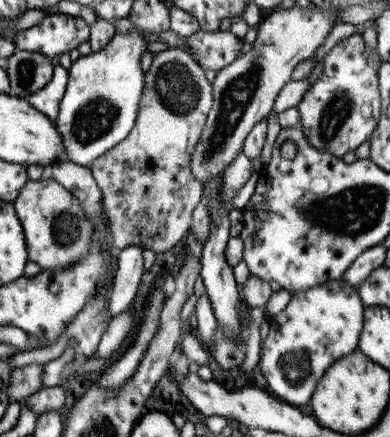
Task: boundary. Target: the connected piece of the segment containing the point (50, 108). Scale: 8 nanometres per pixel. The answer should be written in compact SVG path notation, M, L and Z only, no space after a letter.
M59 64L52 69L51 79L45 83L41 90L35 94L29 95L26 100L33 109L45 115L51 122L57 115L59 101L65 91L68 78L67 69L62 68Z

